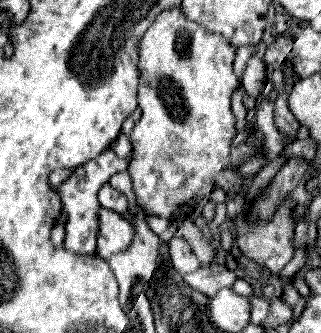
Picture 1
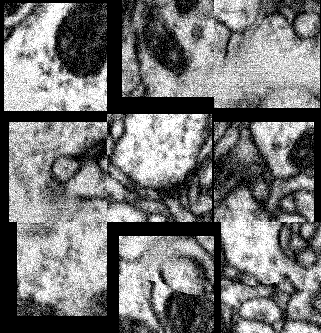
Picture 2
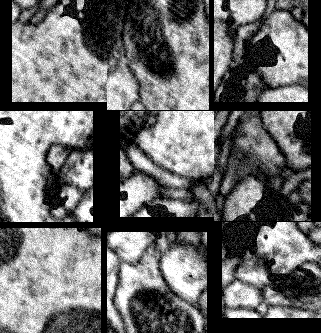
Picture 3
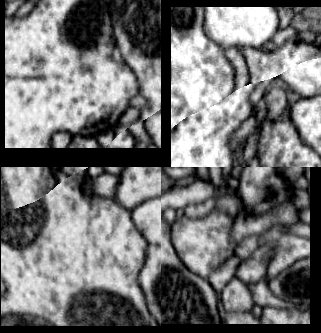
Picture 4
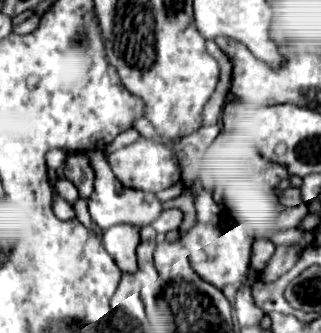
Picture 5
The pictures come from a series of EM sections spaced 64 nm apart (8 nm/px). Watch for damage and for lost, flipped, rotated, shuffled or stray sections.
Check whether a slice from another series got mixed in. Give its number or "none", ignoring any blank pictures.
none

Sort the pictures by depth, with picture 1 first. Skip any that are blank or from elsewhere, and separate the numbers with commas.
1, 2, 3, 4, 5

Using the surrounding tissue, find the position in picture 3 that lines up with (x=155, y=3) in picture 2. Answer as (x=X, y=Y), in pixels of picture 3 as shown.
(x=151, y=19)

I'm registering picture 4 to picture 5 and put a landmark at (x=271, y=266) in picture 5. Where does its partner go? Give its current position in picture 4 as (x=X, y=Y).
(x=259, y=258)

